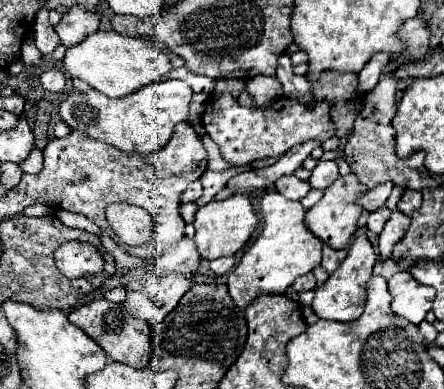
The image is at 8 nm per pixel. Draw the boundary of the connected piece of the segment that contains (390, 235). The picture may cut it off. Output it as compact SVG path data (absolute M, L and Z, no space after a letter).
M394 211L392 213L392 219L386 223L384 231L380 233L380 259L390 259L392 255L392 249L398 241L402 241L402 237L406 235L408 231L408 225L410 225L410 217L400 213L400 211Z

